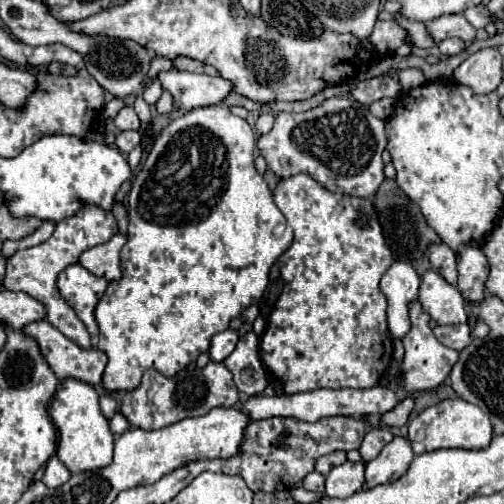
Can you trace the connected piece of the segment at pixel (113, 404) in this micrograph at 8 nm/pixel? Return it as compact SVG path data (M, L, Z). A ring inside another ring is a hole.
M109 393L101 395L99 401L101 401L101 411L103 411L103 415L105 415L107 419L111 419L111 417L117 413L117 401L115 401Z

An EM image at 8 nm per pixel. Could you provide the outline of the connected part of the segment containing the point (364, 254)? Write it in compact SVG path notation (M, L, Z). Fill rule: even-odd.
M307 173L281 179L273 197L275 205L293 227L295 239L277 259L285 287L261 337L263 363L283 381L283 389L289 395L319 387L375 387L393 355L393 343L387 329L387 297L379 289L379 281L391 267L393 255L383 239L383 227L379 227L373 197L331 193Z

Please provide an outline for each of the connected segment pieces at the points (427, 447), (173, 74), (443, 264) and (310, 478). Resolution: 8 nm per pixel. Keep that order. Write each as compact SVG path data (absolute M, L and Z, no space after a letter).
M461 397L439 401L433 407L427 407L423 413L419 413L415 419L411 419L407 429L407 439L411 441L411 447L415 453L435 451L435 449L449 449L449 447L461 447L461 449L485 449L491 443L493 427L487 413L483 413L473 403L467 403Z
M177 69L161 71L157 79L161 87L173 95L175 107L185 111L217 105L233 89L233 85L221 77L185 73Z
M431 243L429 261L431 267L445 277L445 281L457 285L457 255L451 247L447 247L447 243Z
M311 471L311 473L303 479L303 489L315 491L315 493L325 493L325 477L323 477L319 471Z

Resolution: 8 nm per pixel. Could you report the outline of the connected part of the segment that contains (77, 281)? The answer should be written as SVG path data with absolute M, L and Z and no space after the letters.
M79 263L69 265L59 275L59 291L69 301L69 305L75 309L79 319L87 325L93 339L99 337L99 325L95 323L95 307L99 299L103 297L109 281L103 277L97 277L89 273Z

